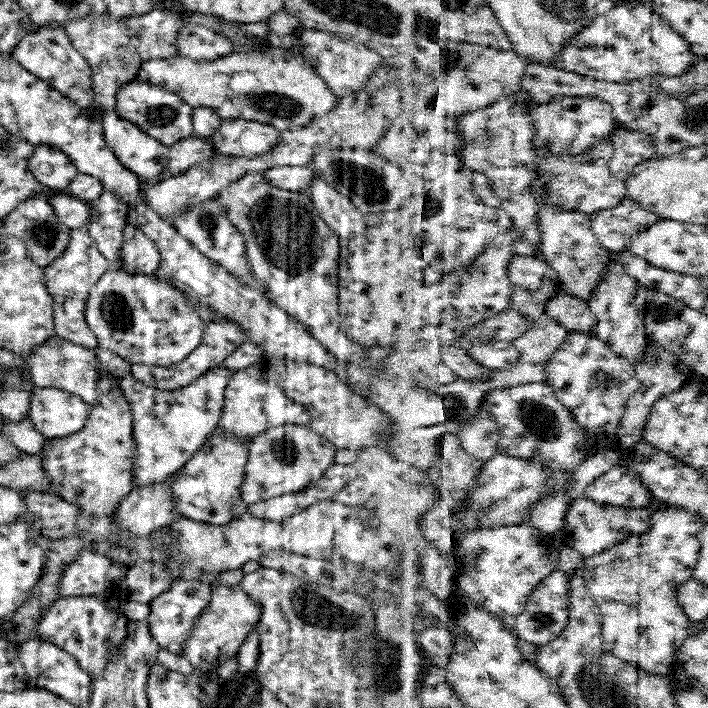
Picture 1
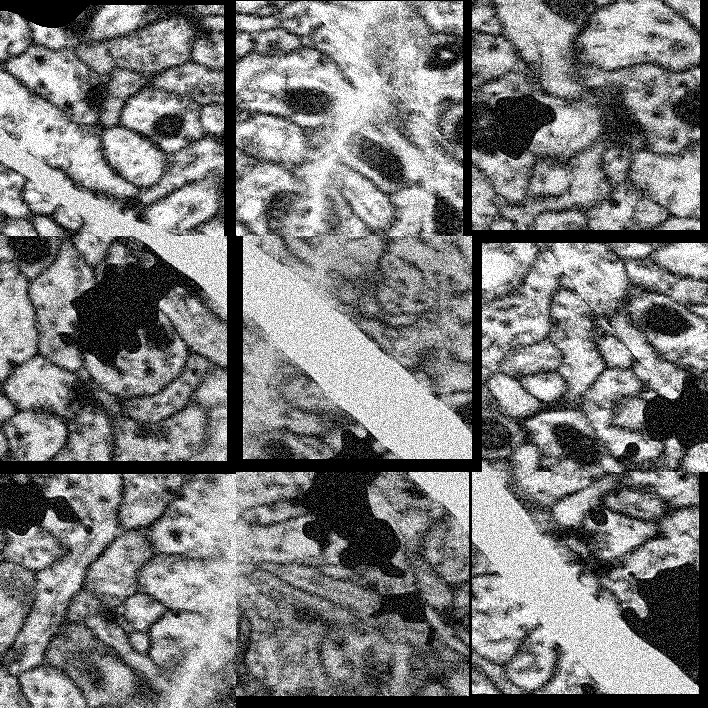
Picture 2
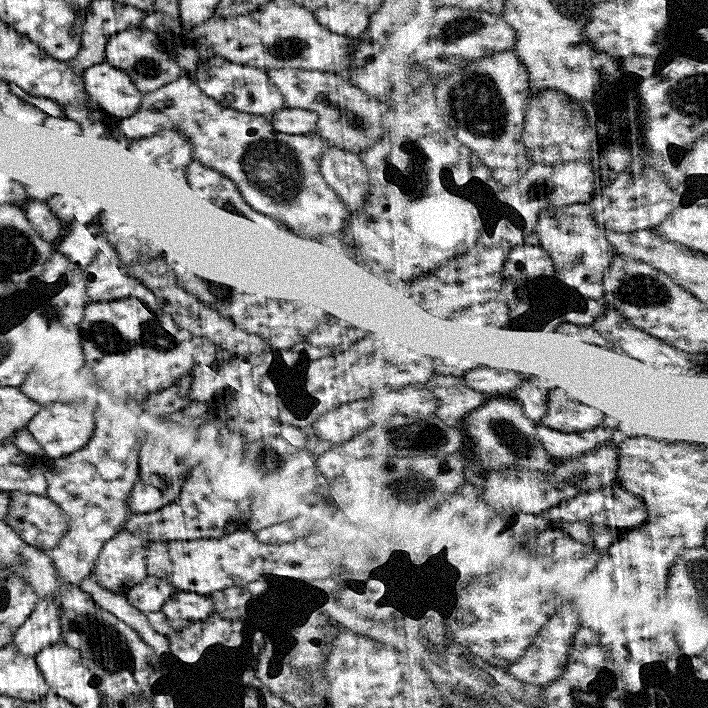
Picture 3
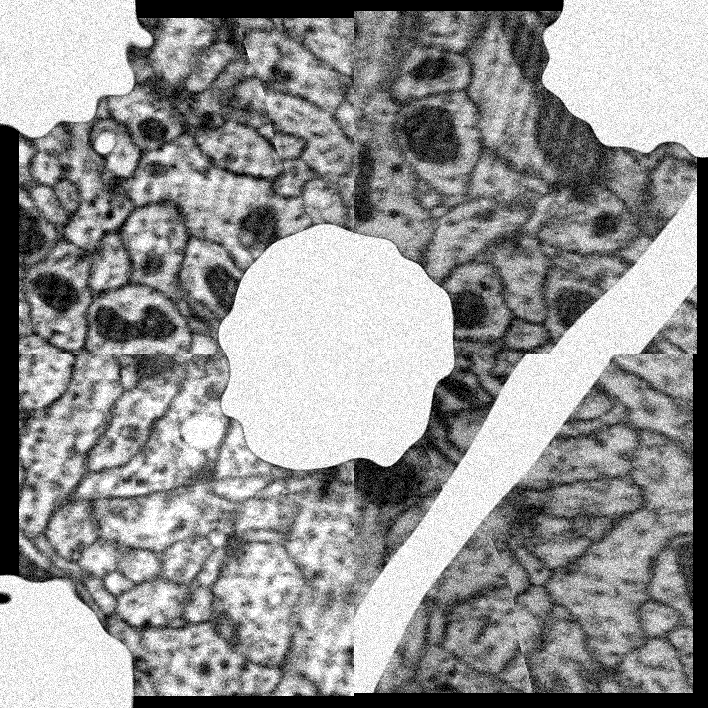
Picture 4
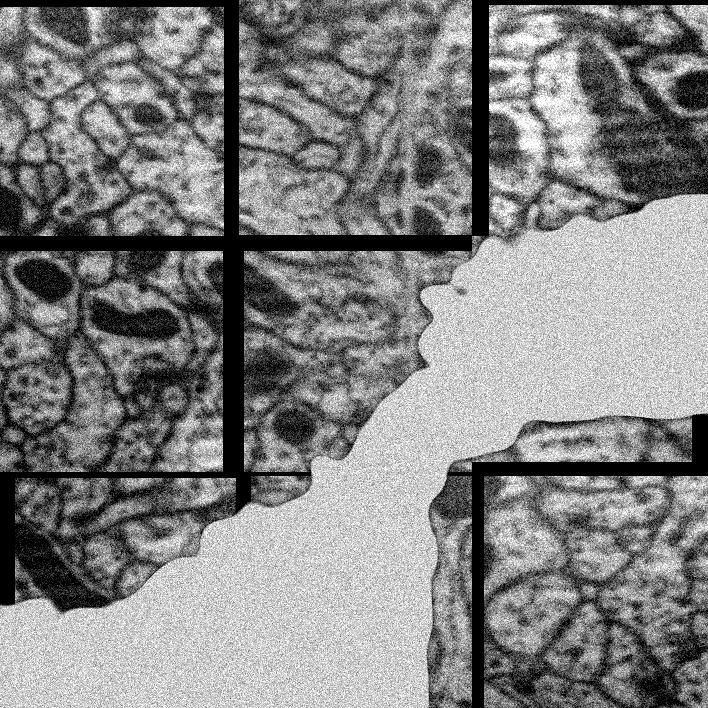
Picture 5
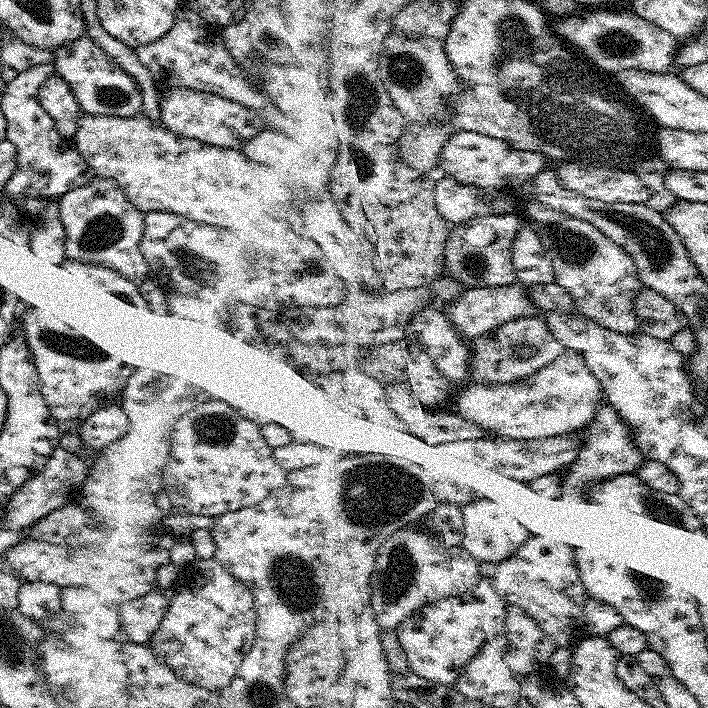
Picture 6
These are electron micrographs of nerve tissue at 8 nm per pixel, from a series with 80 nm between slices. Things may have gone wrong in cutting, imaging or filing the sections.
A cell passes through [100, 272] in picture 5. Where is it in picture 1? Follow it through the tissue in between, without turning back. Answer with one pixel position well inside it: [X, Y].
[139, 255]

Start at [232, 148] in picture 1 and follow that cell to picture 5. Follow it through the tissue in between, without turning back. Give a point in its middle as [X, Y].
[243, 120]

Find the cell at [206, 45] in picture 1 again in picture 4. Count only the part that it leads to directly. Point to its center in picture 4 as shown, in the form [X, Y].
[211, 65]

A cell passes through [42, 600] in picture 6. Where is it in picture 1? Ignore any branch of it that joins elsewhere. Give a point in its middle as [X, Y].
[144, 581]

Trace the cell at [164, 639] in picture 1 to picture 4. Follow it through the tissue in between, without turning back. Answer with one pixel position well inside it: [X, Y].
[141, 566]

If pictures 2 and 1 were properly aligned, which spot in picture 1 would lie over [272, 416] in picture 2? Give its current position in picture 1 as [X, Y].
[277, 408]

